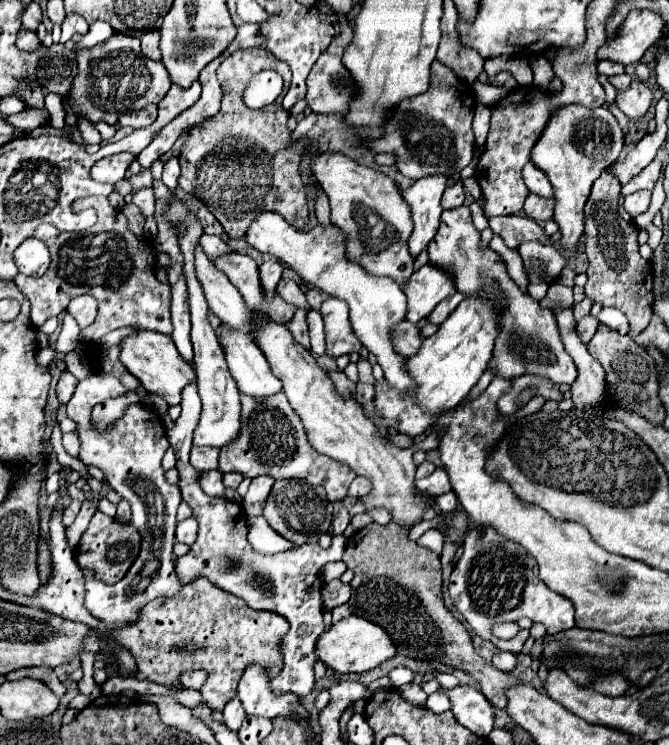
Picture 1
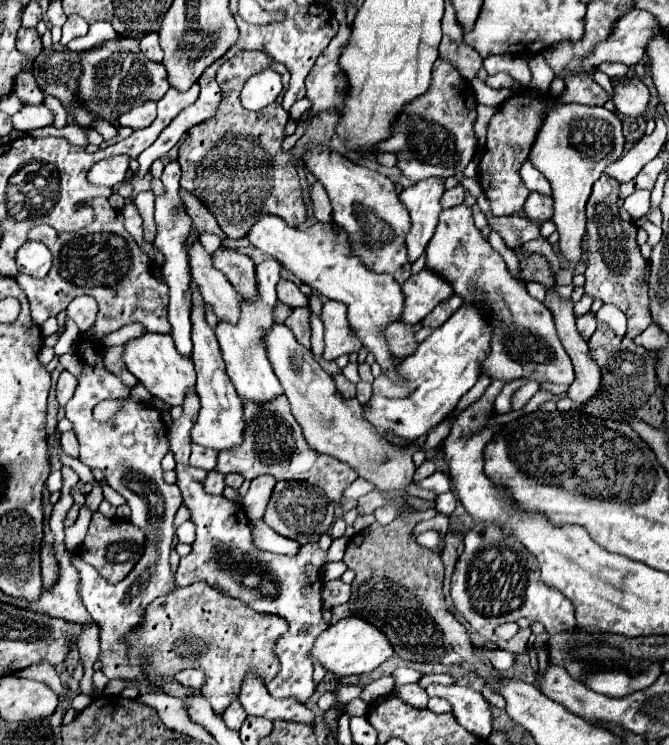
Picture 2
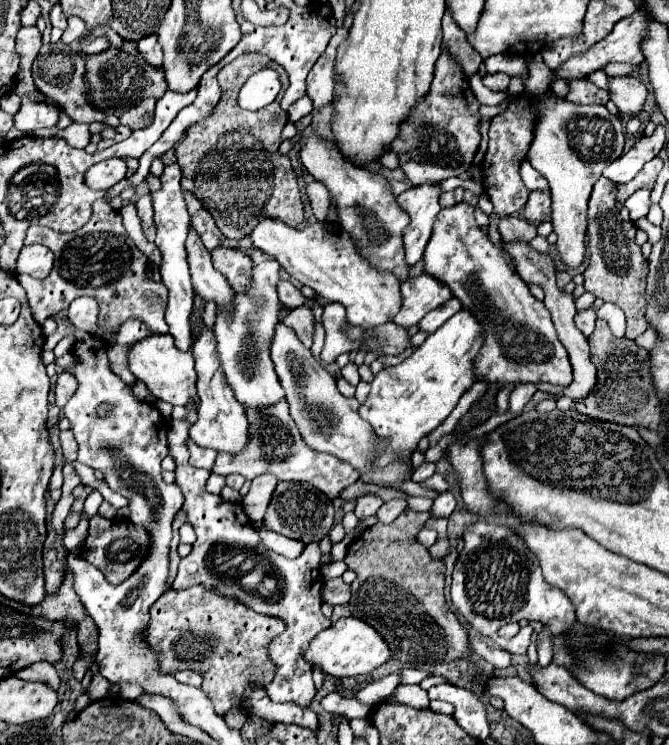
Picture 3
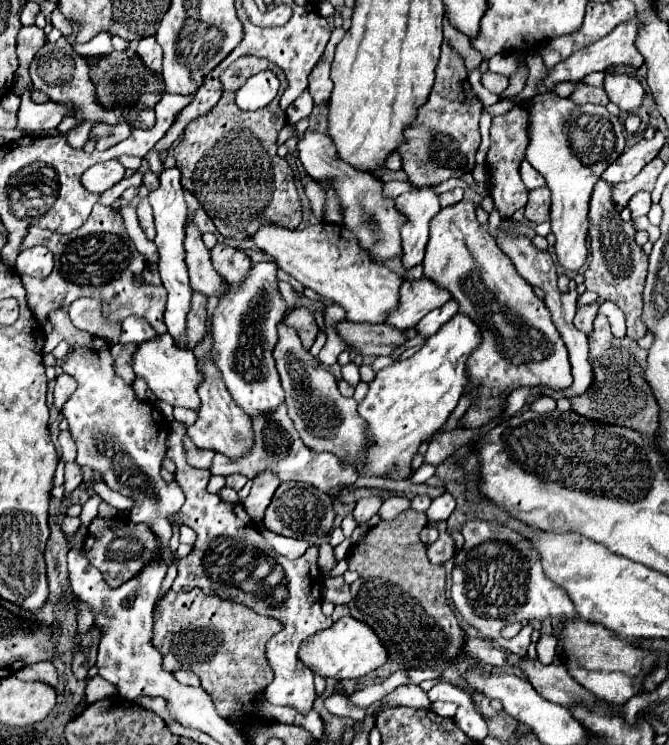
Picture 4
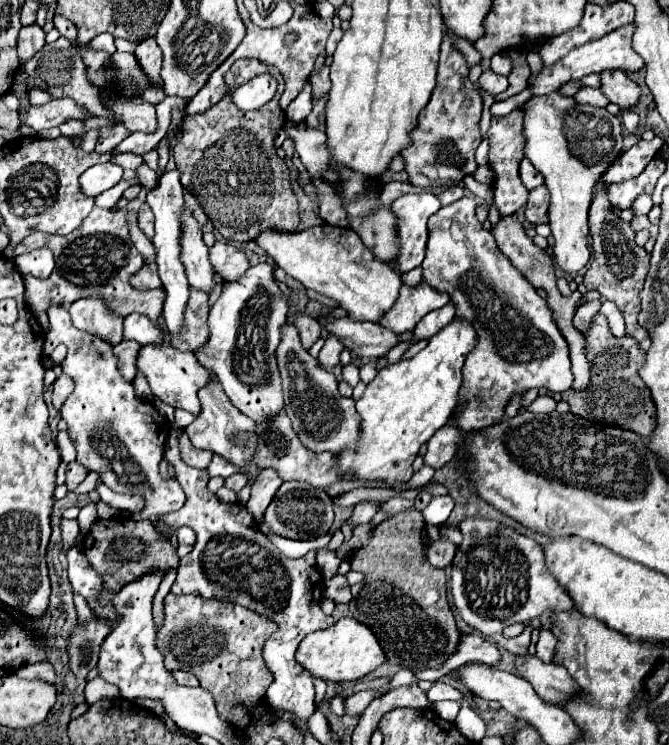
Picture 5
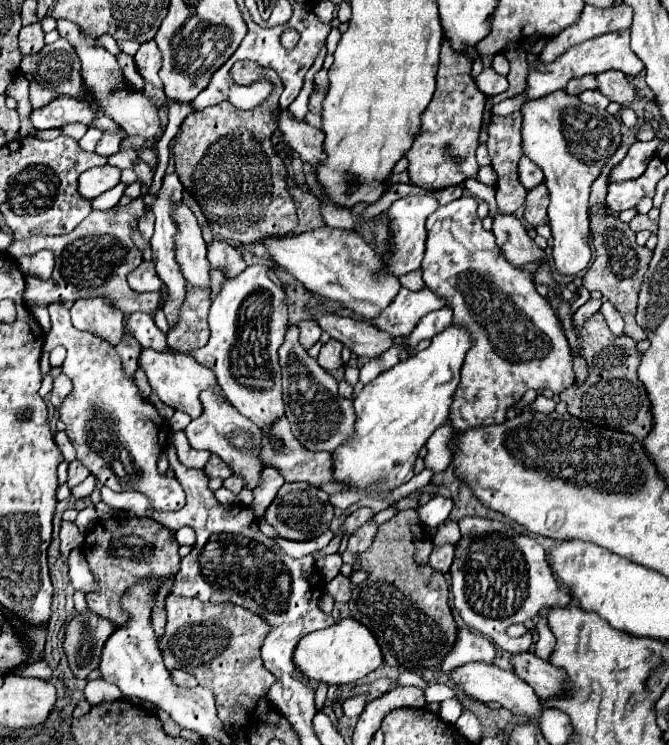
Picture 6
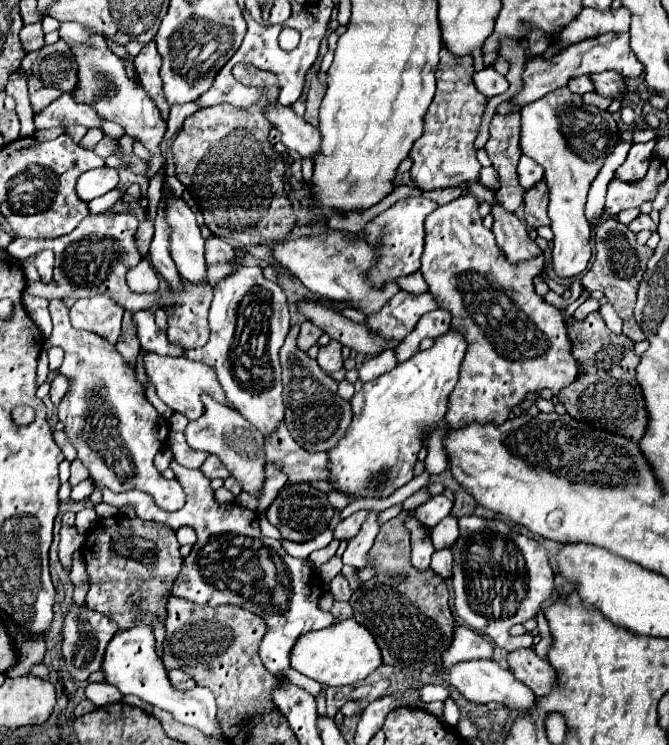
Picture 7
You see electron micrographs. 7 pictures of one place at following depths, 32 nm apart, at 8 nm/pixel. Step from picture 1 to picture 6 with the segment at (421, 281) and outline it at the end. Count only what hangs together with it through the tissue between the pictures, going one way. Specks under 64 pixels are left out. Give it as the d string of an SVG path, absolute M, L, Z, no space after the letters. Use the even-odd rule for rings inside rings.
M428 286L418 292L408 292L408 288L400 288L394 302L378 318L374 318L372 324L396 338L408 336L424 314L440 310L442 306L446 306L446 300L434 296Z

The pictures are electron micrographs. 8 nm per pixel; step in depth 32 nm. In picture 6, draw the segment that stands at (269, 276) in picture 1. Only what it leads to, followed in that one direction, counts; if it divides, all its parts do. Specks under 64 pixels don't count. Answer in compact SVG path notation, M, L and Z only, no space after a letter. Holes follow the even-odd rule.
M256 264L256 266L248 266L240 276L222 282L222 290L218 298L212 302L210 316L208 316L210 340L204 348L192 352L192 356L200 364L214 370L218 384L222 386L228 402L246 418L250 418L256 426L270 426L276 418L284 414L280 366L278 366L276 350L284 342L284 332L288 328L288 304L286 304L284 290L270 280L268 272L270 272L268 264Z

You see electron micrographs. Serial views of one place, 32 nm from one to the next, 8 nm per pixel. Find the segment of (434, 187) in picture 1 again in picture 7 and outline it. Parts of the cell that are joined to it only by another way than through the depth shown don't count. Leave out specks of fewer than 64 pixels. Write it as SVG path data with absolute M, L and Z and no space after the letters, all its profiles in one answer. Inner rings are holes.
M414 196L404 198L396 204L392 204L386 212L376 216L372 222L364 228L364 240L376 250L376 266L370 272L370 280L374 284L384 284L388 280L396 280L400 276L408 276L420 268L420 256L424 250L424 220L428 214L432 214L438 208L438 204L426 196ZM382 232L382 238L380 238Z

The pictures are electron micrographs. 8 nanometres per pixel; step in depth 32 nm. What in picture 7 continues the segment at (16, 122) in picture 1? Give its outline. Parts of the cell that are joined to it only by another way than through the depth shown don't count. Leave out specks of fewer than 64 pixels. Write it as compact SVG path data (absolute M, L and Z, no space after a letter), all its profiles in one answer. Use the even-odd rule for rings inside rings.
M62 94L42 112L34 114L36 130L54 128L54 126L70 126L70 124L82 124L86 128L100 128L100 118L88 104L80 104L72 100L70 94Z

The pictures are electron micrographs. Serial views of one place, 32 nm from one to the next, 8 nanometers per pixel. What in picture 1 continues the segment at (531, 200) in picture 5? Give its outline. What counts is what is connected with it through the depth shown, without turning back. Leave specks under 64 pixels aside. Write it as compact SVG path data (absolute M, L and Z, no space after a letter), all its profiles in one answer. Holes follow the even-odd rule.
M530 194L524 204L524 212L528 218L536 222L546 222L554 214L554 200L552 198L542 198L538 194Z

